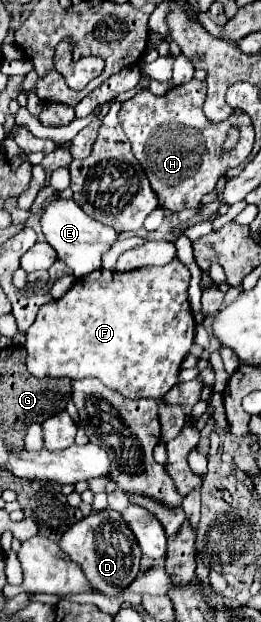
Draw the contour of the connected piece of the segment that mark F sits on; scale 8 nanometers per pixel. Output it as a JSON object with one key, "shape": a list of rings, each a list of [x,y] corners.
{"shape":[[[173,259],[169,265],[165,267],[139,267],[133,271],[125,271],[125,273],[117,273],[117,271],[107,271],[107,269],[97,269],[89,275],[81,279],[75,279],[73,287],[57,301],[45,303],[39,309],[39,315],[35,319],[35,323],[27,329],[27,343],[25,343],[25,351],[27,351],[27,359],[25,365],[29,369],[31,375],[35,377],[69,377],[69,379],[85,379],[85,377],[97,377],[101,379],[107,387],[119,391],[123,397],[129,399],[141,399],[141,397],[151,397],[151,399],[161,399],[173,385],[179,383],[179,371],[181,371],[181,361],[183,357],[189,353],[191,345],[193,345],[193,333],[195,333],[195,319],[187,301],[187,289],[189,289],[189,281],[191,281],[191,271],[179,261]]]}

